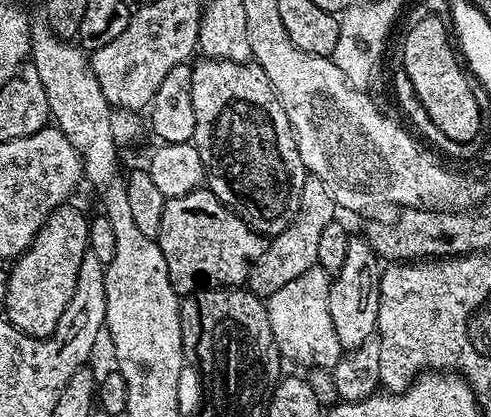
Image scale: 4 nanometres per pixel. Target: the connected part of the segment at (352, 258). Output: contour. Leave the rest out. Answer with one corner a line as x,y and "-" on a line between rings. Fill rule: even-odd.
349,239
346,246
346,262
342,270
331,277
330,318
334,321
334,331
338,334
341,349
351,350
362,346
366,338
377,335
378,298
380,297
380,273
382,261
376,251
368,245
367,239

